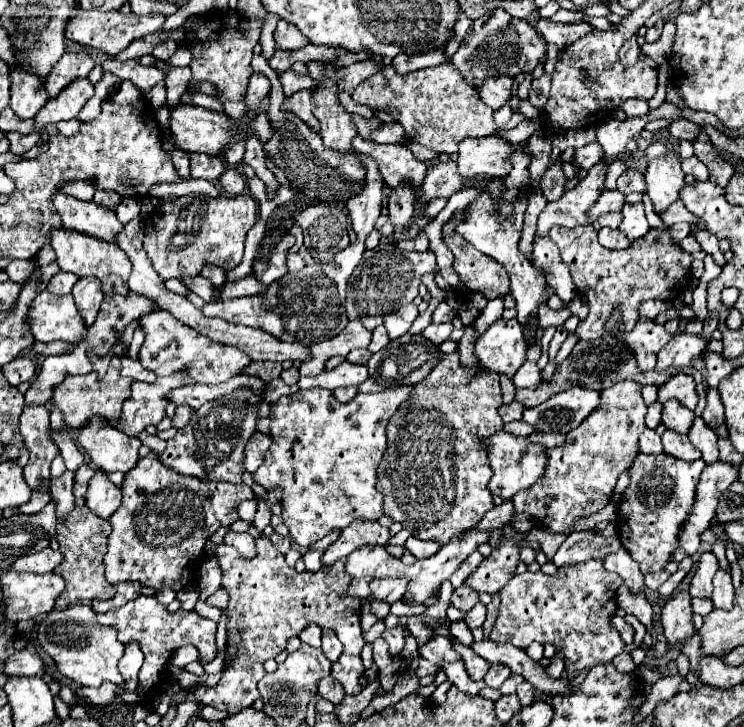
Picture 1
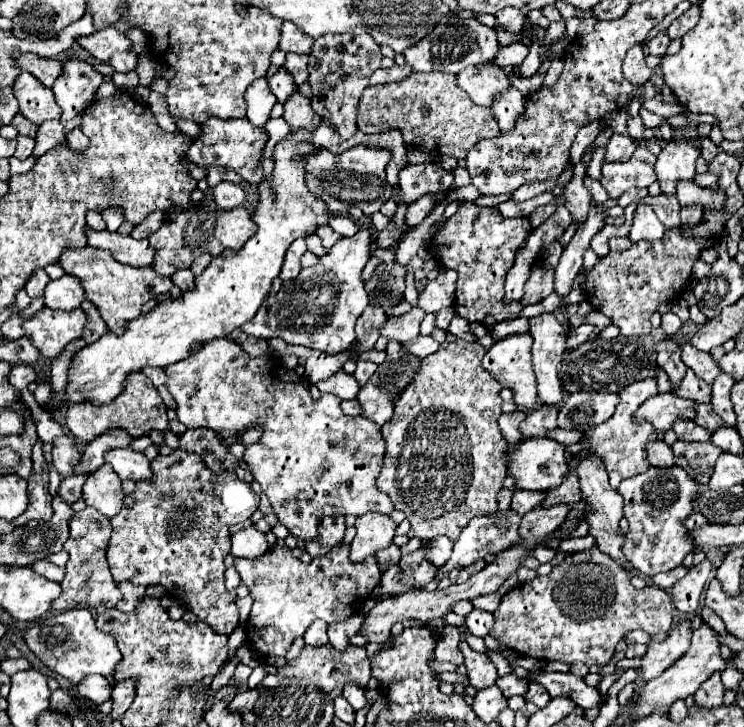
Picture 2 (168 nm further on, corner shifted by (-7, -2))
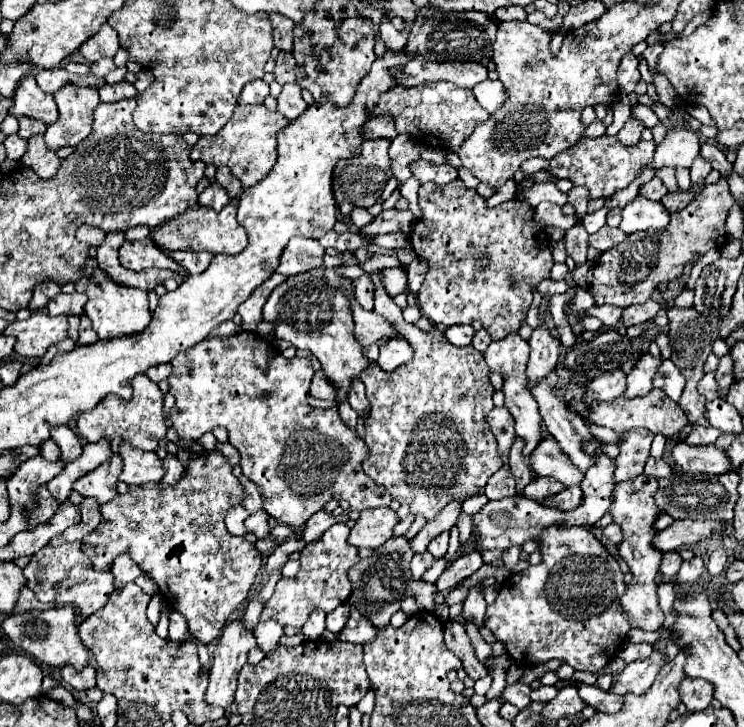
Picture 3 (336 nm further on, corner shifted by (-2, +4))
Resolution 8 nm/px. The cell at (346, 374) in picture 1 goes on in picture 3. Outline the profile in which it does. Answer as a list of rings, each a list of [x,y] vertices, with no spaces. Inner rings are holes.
[[[318,369],[314,373],[314,377],[312,377],[310,395],[318,397],[318,399],[332,399],[332,401],[336,401],[336,397],[334,397],[334,385],[330,385],[330,379],[326,377],[326,373],[322,373],[322,369]]]

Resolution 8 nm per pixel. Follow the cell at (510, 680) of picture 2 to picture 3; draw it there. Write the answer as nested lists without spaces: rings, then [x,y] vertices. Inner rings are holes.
[[[512,683],[512,685],[506,685],[504,691],[502,691],[502,697],[506,701],[510,701],[512,705],[516,705],[518,709],[524,709],[528,703],[530,703],[530,685],[526,683]]]

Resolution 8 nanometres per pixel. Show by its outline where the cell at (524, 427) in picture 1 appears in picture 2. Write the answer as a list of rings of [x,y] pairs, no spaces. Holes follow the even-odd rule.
[[[553,429],[547,435],[553,437],[555,441],[559,441],[565,447],[569,447],[573,443],[579,443],[583,439],[583,431],[575,431],[575,429]]]

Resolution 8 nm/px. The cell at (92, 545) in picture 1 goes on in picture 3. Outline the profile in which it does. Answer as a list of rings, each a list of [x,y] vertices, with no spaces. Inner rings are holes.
[[[86,497],[80,505],[82,521],[78,525],[72,525],[58,537],[54,537],[46,547],[42,547],[38,553],[32,555],[30,563],[24,567],[28,587],[34,591],[36,599],[42,603],[54,603],[56,607],[76,607],[80,609],[82,617],[90,617],[98,609],[102,609],[110,597],[110,591],[114,591],[114,577],[112,573],[100,573],[90,569],[90,561],[86,561],[86,553],[82,553],[82,539],[90,531],[98,527],[102,521],[100,507],[94,501],[94,497]]]

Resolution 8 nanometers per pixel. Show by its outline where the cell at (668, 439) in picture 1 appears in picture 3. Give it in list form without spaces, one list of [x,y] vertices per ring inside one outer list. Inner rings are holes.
[[[676,443],[672,447],[672,459],[692,475],[706,473],[706,475],[720,475],[728,471],[728,457],[724,451],[716,449],[714,445],[698,445],[692,447],[688,443]]]

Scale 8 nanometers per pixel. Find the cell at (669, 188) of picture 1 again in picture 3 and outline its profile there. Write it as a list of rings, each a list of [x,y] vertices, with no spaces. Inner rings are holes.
[[[686,127],[670,129],[662,143],[656,145],[654,161],[650,163],[654,169],[660,167],[690,167],[692,161],[700,153],[698,135]]]

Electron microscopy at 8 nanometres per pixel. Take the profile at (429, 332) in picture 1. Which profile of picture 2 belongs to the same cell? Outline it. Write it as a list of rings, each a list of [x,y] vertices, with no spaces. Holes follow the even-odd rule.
[[[419,335],[417,339],[405,343],[403,347],[407,349],[407,353],[411,353],[411,355],[415,355],[419,359],[425,359],[427,355],[431,355],[431,353],[435,353],[439,349],[439,343],[429,335]]]

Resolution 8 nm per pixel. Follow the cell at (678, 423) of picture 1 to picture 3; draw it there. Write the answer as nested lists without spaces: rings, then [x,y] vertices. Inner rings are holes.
[[[692,425],[690,435],[686,437],[686,443],[690,445],[708,445],[714,443],[718,439],[720,431],[714,427],[700,427],[700,425]]]

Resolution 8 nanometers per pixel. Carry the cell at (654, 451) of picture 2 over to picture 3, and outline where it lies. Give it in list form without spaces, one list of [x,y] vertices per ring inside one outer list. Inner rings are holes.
[[[648,457],[646,467],[644,467],[644,473],[646,473],[646,475],[652,475],[652,477],[668,477],[668,475],[672,473],[672,467],[670,467],[670,463],[664,461],[664,459]]]

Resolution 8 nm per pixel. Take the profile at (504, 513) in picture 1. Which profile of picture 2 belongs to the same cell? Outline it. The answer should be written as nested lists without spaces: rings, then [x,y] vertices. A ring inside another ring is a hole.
[[[519,491],[513,495],[513,503],[511,507],[515,507],[515,511],[519,511],[519,515],[525,515],[527,511],[543,505],[545,501],[545,493],[537,493],[537,491]]]

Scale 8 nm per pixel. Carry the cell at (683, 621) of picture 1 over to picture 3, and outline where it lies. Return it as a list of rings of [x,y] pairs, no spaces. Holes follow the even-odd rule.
[[[654,649],[646,661],[638,661],[638,663],[634,661],[634,663],[626,665],[624,671],[618,675],[618,681],[612,687],[612,691],[618,695],[626,695],[626,693],[640,695],[640,693],[644,693],[654,683],[664,661],[666,661],[666,653],[660,649]]]

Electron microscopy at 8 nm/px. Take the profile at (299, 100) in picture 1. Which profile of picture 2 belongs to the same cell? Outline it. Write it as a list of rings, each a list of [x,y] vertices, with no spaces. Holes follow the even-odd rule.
[[[295,91],[287,101],[285,101],[285,113],[283,119],[293,127],[293,129],[315,129],[321,125],[319,115],[311,109],[311,101],[303,97],[299,91]]]

